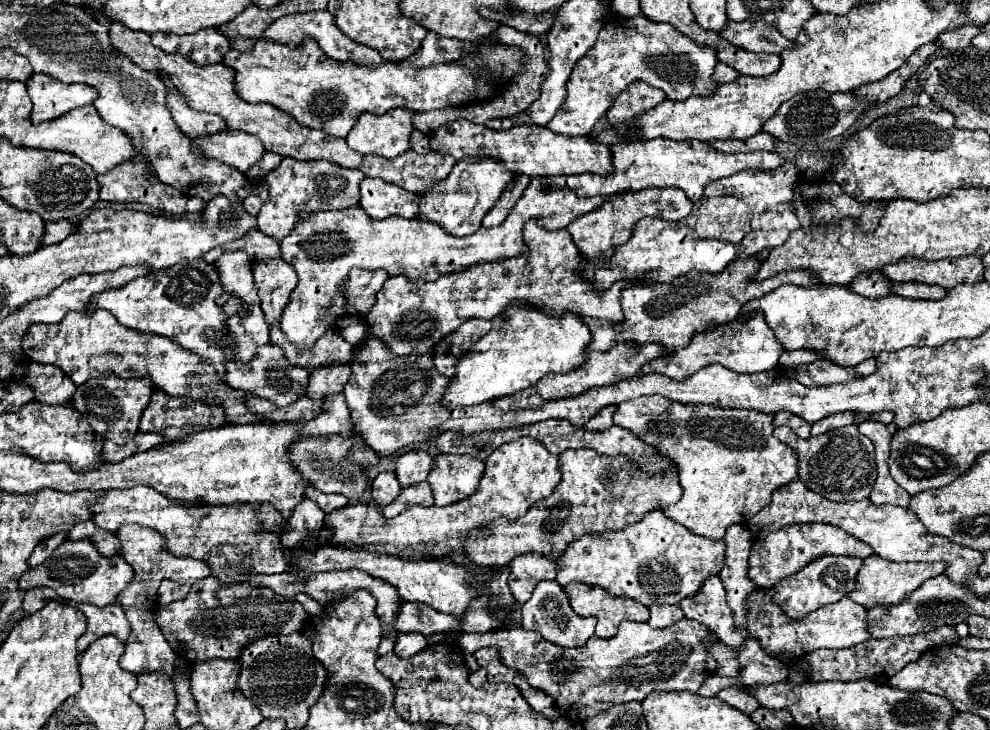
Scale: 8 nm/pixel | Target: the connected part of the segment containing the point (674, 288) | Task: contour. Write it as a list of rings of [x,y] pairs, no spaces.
[[[737,258],[733,260],[721,274],[705,274],[705,272],[689,272],[679,276],[671,284],[637,284],[623,292],[621,306],[625,320],[621,324],[607,324],[605,320],[589,320],[585,318],[593,340],[591,350],[609,350],[613,344],[621,340],[635,340],[637,344],[659,342],[669,350],[685,348],[691,338],[699,332],[707,332],[709,328],[731,324],[745,302],[753,298],[761,298],[771,290],[783,284],[797,284],[813,288],[819,284],[817,278],[811,276],[809,270],[791,270],[781,272],[767,280],[753,280],[761,262],[757,258]]]

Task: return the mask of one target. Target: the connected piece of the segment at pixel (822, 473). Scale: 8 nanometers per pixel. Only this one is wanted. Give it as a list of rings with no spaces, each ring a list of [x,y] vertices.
[[[857,424],[843,426],[839,430],[831,430],[819,436],[811,436],[807,440],[795,438],[789,426],[775,428],[775,438],[783,444],[791,446],[799,456],[799,480],[811,490],[821,494],[833,502],[849,502],[849,500],[865,500],[875,484],[877,468],[875,468],[875,450],[869,438],[861,436]]]

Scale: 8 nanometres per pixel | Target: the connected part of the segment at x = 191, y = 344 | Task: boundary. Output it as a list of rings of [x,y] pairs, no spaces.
[[[205,260],[179,262],[171,268],[163,268],[157,272],[149,272],[147,276],[135,278],[123,288],[97,294],[91,300],[91,310],[95,308],[109,310],[127,328],[167,336],[181,348],[197,354],[201,360],[205,360],[205,364],[211,364],[217,370],[219,378],[225,380],[227,374],[225,346],[215,338],[213,340],[207,338],[207,330],[213,330],[215,334],[225,332],[229,316],[237,314],[239,318],[245,318],[249,316],[249,310],[237,296],[231,296],[227,304],[219,306],[215,300],[221,292],[223,292],[223,284],[219,282],[219,272],[215,264],[209,264]]]

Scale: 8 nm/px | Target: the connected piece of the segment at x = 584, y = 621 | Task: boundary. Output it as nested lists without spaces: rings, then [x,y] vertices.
[[[541,580],[535,588],[533,588],[533,594],[531,598],[521,606],[521,612],[523,612],[523,622],[521,626],[525,630],[535,630],[539,632],[545,640],[551,640],[559,646],[569,646],[569,648],[575,648],[575,646],[581,646],[585,644],[593,634],[595,634],[595,624],[597,620],[593,618],[583,618],[579,614],[573,612],[573,608],[569,606],[569,600],[567,600],[567,594],[565,590],[555,582],[555,580]]]

